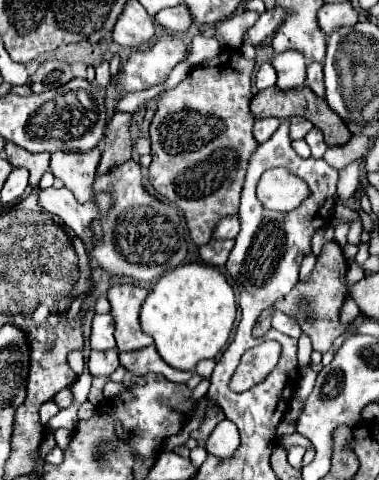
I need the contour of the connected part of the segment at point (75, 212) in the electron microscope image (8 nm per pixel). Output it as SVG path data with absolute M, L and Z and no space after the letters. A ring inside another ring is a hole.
M65 187L55 189L39 189L39 205L43 205L45 211L61 217L81 239L83 243L91 243L91 219L95 219L95 215L99 215L99 211L95 211L95 201L91 199L89 203L81 205L77 203L77 199L73 197L73 193Z

